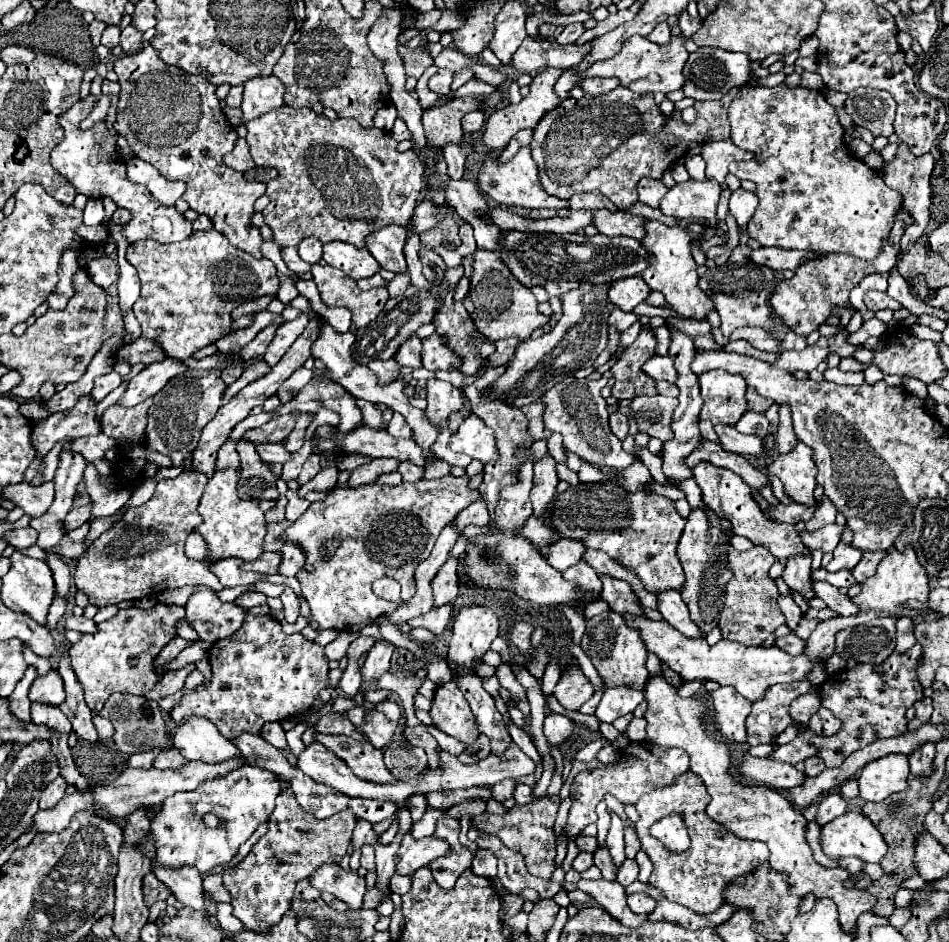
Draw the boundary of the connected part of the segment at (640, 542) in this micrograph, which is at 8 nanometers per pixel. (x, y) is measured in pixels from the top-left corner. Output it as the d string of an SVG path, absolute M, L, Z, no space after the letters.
M608 481L578 483L576 487L568 487L564 493L558 493L552 499L552 503L548 505L548 515L550 515L550 527L556 533L560 533L562 537L576 539L586 547L608 553L614 561L618 561L626 569L632 569L650 593L658 593L664 589L680 589L684 585L684 571L676 557L676 545L680 541L686 519L680 517L672 499L660 497L654 493L646 495L644 491L628 493L622 487L616 487L614 483L608 483Z

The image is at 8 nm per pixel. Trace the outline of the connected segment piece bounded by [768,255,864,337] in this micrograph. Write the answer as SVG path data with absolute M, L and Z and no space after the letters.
M836 255L812 257L804 263L800 263L800 269L796 269L792 279L782 279L776 283L776 291L772 293L772 299L768 303L770 303L772 311L782 319L782 323L790 327L790 331L808 337L826 319L830 319L832 315L840 315L842 307L846 307L850 313L854 313L852 305L848 301L848 295L850 295L850 289L854 289L860 283L860 277L864 277L864 275L836 273Z

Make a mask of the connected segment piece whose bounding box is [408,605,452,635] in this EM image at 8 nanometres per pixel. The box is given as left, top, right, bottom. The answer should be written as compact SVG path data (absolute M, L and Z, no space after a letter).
M442 605L442 607L432 607L426 615L420 615L412 621L408 621L410 627L424 627L436 635L442 635L446 625L450 623L452 617L452 605Z

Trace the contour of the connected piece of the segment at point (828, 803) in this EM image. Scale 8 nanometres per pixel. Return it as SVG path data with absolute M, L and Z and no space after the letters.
M828 795L826 799L820 801L818 811L816 811L816 823L820 827L824 827L826 823L830 823L832 819L840 817L846 813L846 801L842 799L842 795Z

